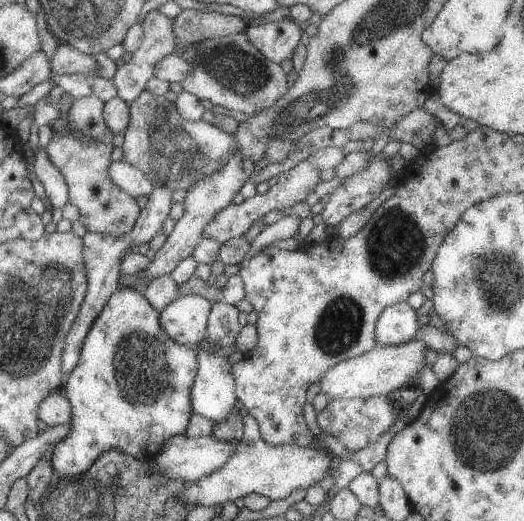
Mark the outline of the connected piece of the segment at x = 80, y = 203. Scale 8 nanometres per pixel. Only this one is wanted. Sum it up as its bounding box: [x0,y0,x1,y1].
[44,96,140,237]

